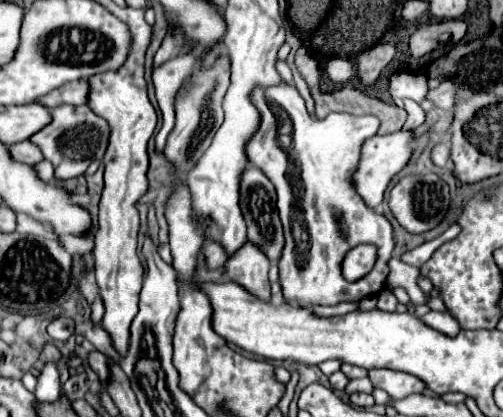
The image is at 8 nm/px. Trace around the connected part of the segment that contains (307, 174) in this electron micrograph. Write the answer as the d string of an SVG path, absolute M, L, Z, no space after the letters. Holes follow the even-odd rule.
M280 81L272 87L254 87L250 101L260 111L260 127L248 139L246 157L248 163L262 169L262 173L274 183L278 193L278 211L284 225L286 245L278 261L280 267L280 285L286 303L298 303L300 307L310 305L338 305L342 301L360 301L374 291L382 291L388 277L388 259L394 249L392 225L384 215L378 215L374 209L368 209L364 201L356 195L352 185L352 173L356 171L356 161L360 159L360 145L366 137L376 135L378 119L374 115L350 115L350 113L330 113L326 119L310 117L306 111L304 99L294 85ZM370 243L376 247L376 263L368 275L348 283L342 277L340 265L344 255L356 245Z

